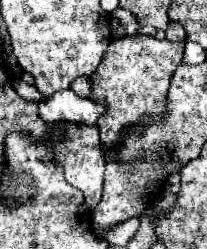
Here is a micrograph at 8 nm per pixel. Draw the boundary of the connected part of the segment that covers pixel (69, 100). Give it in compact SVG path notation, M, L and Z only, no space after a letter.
M60 90L50 98L38 100L40 118L46 124L54 122L84 122L96 124L104 116L104 104L76 96L72 90Z

